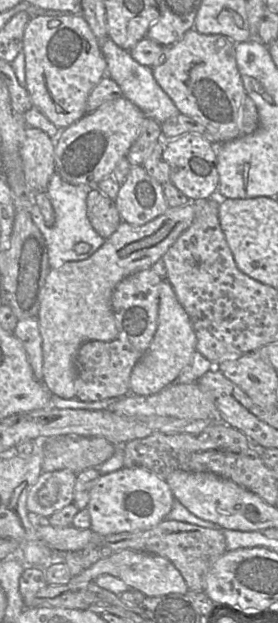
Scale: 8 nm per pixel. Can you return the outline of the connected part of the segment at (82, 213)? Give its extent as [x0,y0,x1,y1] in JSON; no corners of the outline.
[30,172,106,269]

